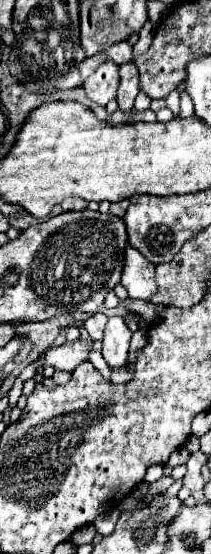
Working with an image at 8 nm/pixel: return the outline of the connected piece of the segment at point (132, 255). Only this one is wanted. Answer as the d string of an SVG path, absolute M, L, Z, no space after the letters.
M126 248L122 286L128 290L128 298L134 300L150 300L152 294L158 292L154 282L154 264L148 262L136 248Z

